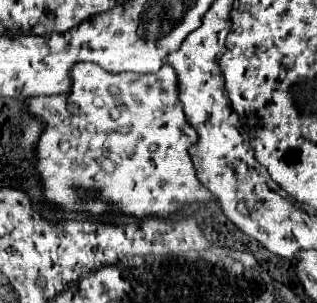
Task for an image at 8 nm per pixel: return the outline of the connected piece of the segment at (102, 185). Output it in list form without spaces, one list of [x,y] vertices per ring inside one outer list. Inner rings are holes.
[[[77,63],[71,73],[73,89],[69,91],[69,95],[27,99],[29,111],[47,125],[37,143],[37,171],[45,187],[45,197],[49,201],[57,203],[63,209],[89,211],[91,215],[121,211],[133,217],[167,217],[181,207],[179,201],[205,203],[211,199],[211,193],[197,179],[189,155],[189,145],[197,141],[197,133],[185,121],[179,101],[177,75],[171,65],[165,63],[155,75],[113,75],[93,63]]]

